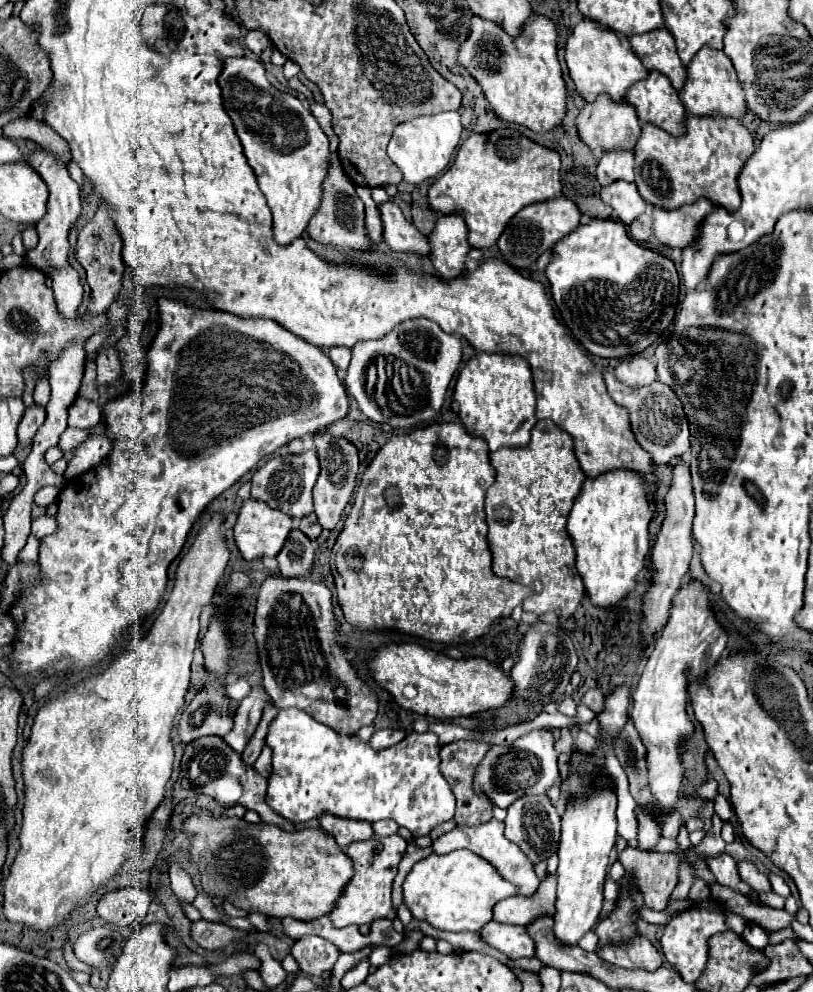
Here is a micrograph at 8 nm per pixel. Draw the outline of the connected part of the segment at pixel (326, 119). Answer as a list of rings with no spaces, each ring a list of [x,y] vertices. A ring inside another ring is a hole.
[[[312,103],[312,105],[310,105],[310,111],[312,111],[312,115],[316,117],[316,121],[318,121],[318,125],[322,127],[322,131],[326,133],[326,137],[330,139],[330,151],[332,151],[332,153],[336,153],[336,149],[338,149],[338,137],[336,137],[336,133],[332,131],[328,109],[326,109],[324,105]]]

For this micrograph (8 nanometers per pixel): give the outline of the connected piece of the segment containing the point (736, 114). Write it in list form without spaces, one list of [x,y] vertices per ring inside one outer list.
[[[710,47],[700,49],[700,53],[696,53],[692,63],[686,67],[686,71],[688,71],[688,77],[686,77],[686,85],[680,91],[680,99],[688,115],[696,115],[696,117],[722,115],[722,117],[732,117],[732,119],[744,117],[744,113],[748,111],[744,91],[740,89],[732,63],[722,51],[714,51]]]

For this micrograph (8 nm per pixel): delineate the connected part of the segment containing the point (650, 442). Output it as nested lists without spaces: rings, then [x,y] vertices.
[[[606,373],[604,381],[606,381],[610,397],[618,405],[622,405],[630,411],[630,421],[632,421],[632,431],[636,435],[636,441],[640,443],[640,447],[644,447],[654,457],[656,467],[670,465],[674,459],[680,459],[690,449],[690,433],[688,433],[686,413],[682,409],[680,399],[668,385],[654,381],[648,387],[632,389],[632,387],[626,387],[620,381],[616,381],[616,377],[612,373]]]

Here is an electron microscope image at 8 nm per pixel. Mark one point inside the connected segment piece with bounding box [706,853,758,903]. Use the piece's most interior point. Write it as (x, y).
(723, 866)

